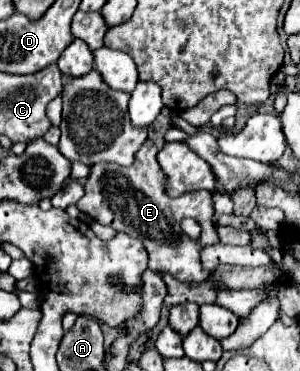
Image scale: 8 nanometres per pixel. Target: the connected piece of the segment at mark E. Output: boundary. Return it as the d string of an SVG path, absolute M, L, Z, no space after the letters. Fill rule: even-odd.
M147 140L147 142L145 142L145 144L143 144L143 146L141 146L141 150L139 150L139 152L137 152L137 154L135 154L135 162L133 162L133 164L131 164L131 166L129 166L129 170L127 170L127 168L121 168L121 166L119 166L119 164L111 164L111 162L101 162L101 164L95 164L95 166L93 166L93 168L91 168L91 176L89 176L89 178L87 178L87 182L85 182L85 196L83 196L83 198L81 198L81 200L79 200L79 202L77 202L77 208L79 208L79 210L81 210L81 212L83 212L83 214L87 214L87 216L91 216L91 218L93 218L93 220L97 220L97 222L101 222L101 224L105 224L105 226L111 226L111 228L115 228L115 230L117 230L117 232L125 232L125 234L129 234L129 236L133 236L133 238L139 238L139 240L141 240L141 242L143 242L143 244L145 244L145 246L147 246L147 254L149 254L149 264L151 264L151 270L153 270L153 272L169 272L169 274L171 274L171 276L177 276L177 280L185 280L185 282L207 282L207 280L209 280L209 278L211 278L211 276L213 276L213 270L205 270L205 268L203 268L203 266L201 266L201 258L199 258L199 254L201 254L201 250L203 250L203 248L205 248L205 246L211 246L211 244L217 244L217 242L219 242L219 236L217 236L217 230L215 230L215 224L213 224L213 196L211 196L211 192L209 192L209 190L195 190L195 192L185 192L185 194L183 194L183 196L179 196L179 198L173 198L173 196L169 196L169 194L167 194L167 190L165 190L165 186L167 186L167 176L165 176L165 174L163 174L163 170L161 170L161 166L159 166L159 162L157 162L157 152L159 152L159 150L157 150L157 146L155 146L155 144L153 144L153 142L151 142L151 140ZM125 170L127 170L127 172L129 172L129 174L127 174L127 176L125 176ZM121 174L123 174L123 176L125 176L125 178L127 178L127 182L129 182L129 190L127 190L127 186L117 186L117 182L115 182L115 176L121 176ZM183 218L195 218L195 220L197 220L197 222L199 222L199 226L201 226L201 236L199 236L199 238L197 238L197 240L193 240L193 238L189 238L189 236L185 236L185 234L183 234L183 232L181 232L181 220L183 220Z

